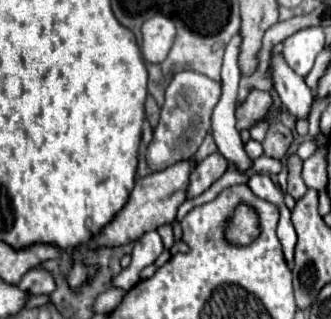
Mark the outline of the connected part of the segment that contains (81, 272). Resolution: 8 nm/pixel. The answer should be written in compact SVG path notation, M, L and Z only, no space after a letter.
M74 263L74 265L70 267L70 271L68 271L68 283L70 283L70 287L82 285L82 283L88 279L90 273L92 273L92 269L88 269L88 267L80 265L80 263Z

